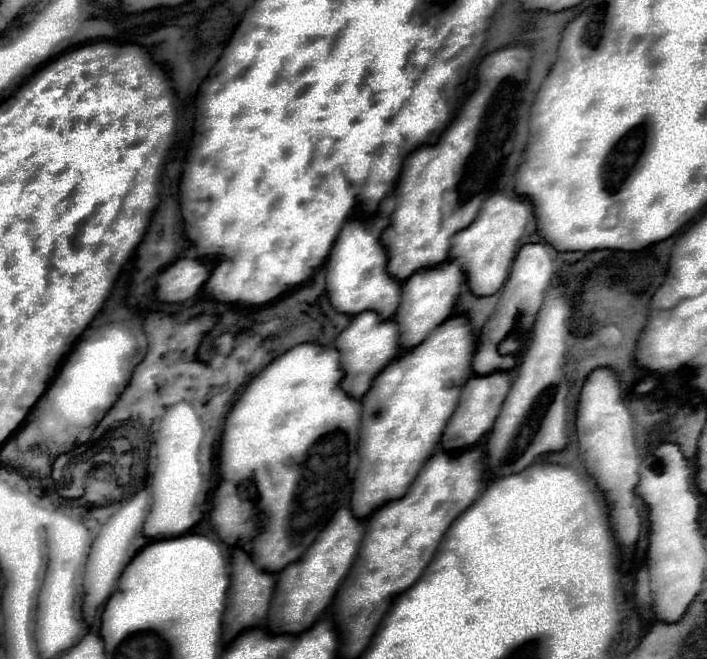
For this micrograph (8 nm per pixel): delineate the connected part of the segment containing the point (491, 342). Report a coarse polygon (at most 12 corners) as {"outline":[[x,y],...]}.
{"outline":[[549,243],[519,249],[495,315],[487,321],[473,371],[509,371],[497,345],[519,325],[525,337],[561,253]]}

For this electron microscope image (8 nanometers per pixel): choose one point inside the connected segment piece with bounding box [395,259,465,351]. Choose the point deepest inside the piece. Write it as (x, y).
(429, 296)

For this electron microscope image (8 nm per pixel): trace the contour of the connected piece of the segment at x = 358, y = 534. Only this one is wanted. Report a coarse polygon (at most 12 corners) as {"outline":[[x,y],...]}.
{"outline":[[335,511],[277,575],[273,633],[309,629],[333,599],[365,521]]}

